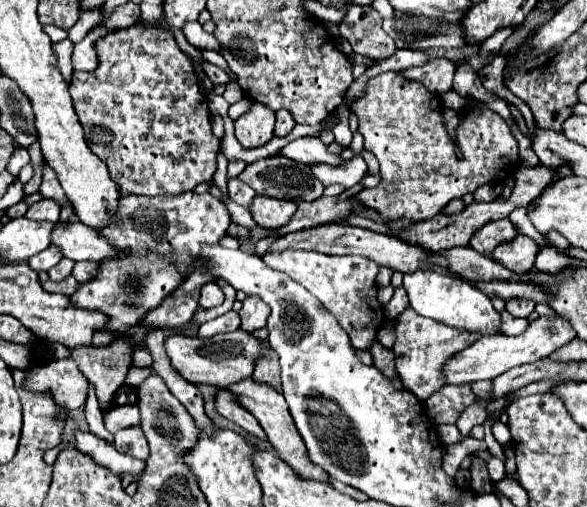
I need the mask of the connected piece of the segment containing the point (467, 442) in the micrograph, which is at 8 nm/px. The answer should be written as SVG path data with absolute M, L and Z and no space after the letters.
M467 437L461 442L446 447L443 455L442 469L450 477L454 477L463 459L471 452L485 451L488 447L484 440Z

